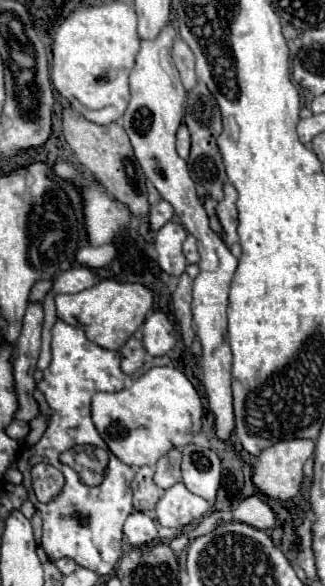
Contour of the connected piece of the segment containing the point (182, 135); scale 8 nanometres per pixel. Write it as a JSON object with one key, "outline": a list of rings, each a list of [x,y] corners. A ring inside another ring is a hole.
{"outline":[[[185,124],[179,126],[177,130],[177,152],[181,158],[187,158],[189,156],[189,150],[191,150],[191,138],[189,138],[189,130]]]}

